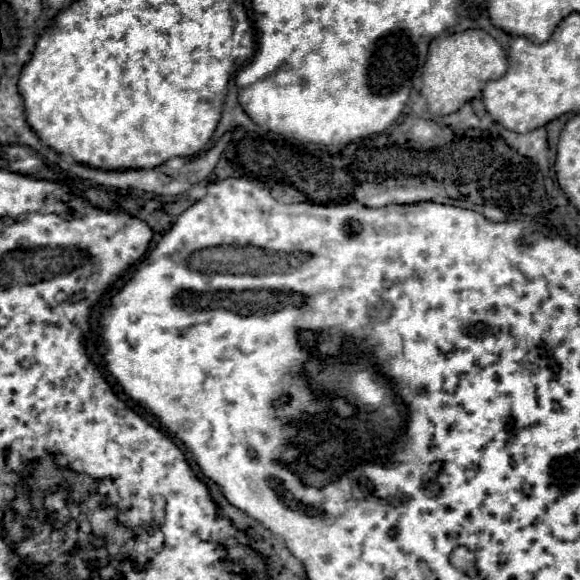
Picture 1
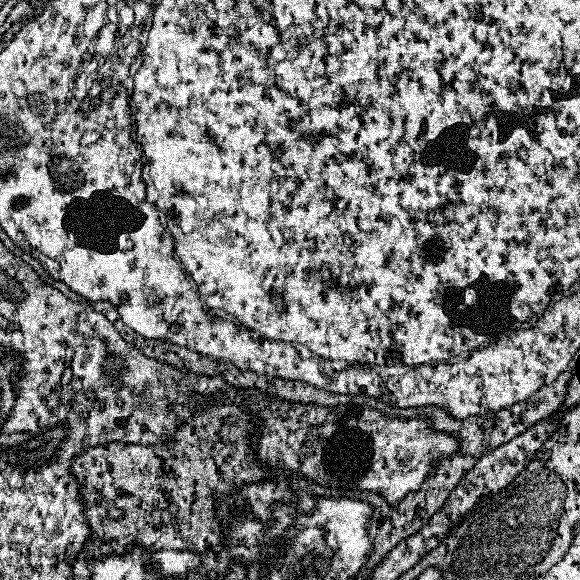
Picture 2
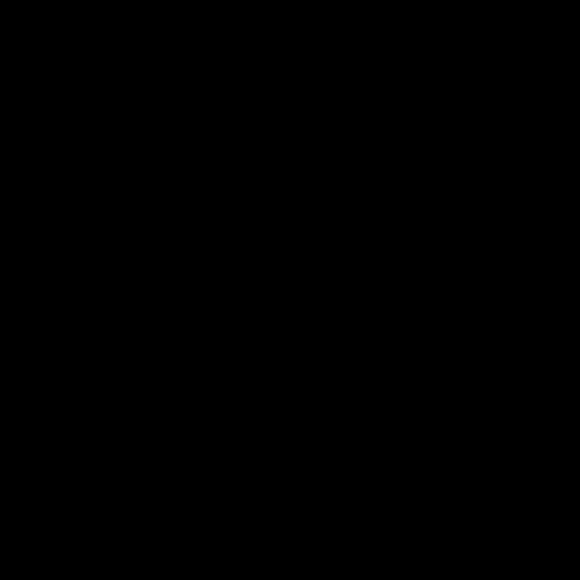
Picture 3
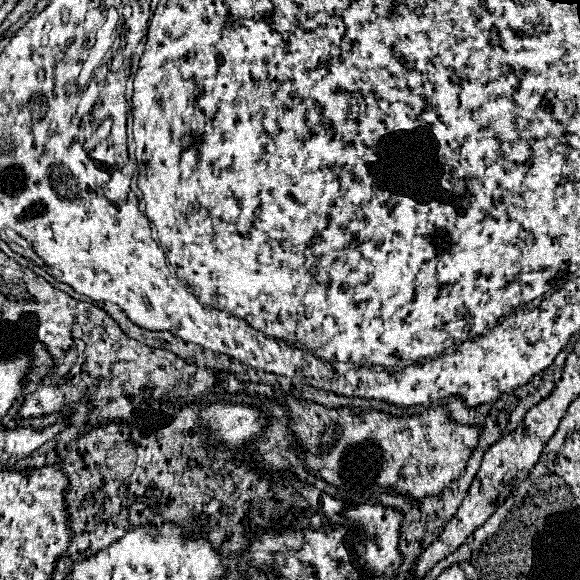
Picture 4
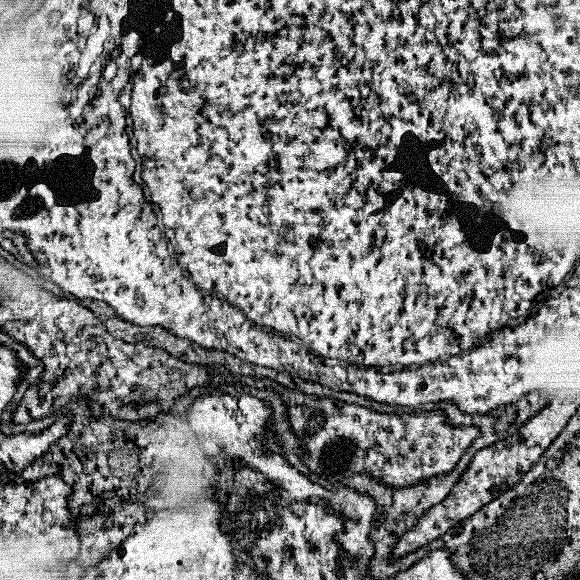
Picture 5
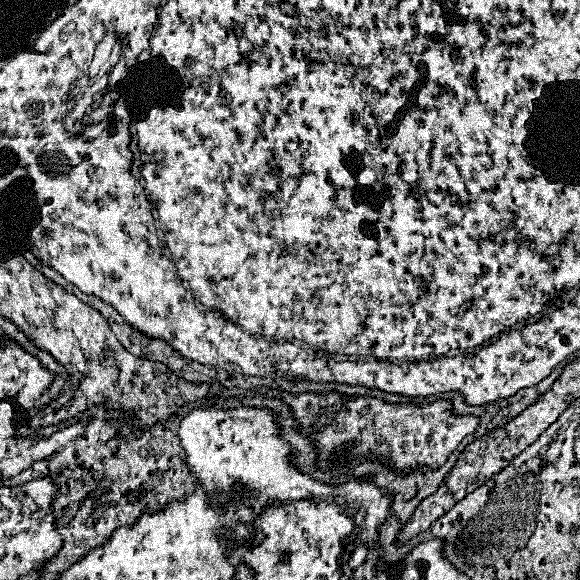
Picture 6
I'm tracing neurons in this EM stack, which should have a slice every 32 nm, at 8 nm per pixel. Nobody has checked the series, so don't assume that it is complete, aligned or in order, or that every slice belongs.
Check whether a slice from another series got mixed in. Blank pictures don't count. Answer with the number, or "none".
1

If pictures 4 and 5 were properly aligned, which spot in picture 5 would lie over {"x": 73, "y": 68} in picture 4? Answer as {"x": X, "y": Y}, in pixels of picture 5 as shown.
{"x": 65, "y": 71}

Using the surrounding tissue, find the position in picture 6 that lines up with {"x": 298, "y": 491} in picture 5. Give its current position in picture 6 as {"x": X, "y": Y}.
{"x": 297, "y": 495}

